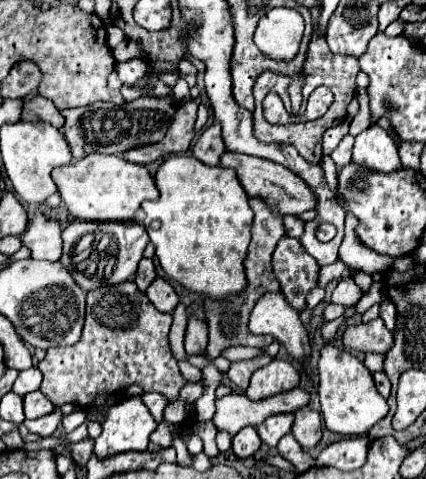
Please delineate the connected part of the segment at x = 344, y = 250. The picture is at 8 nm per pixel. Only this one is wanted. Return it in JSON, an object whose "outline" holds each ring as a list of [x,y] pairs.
{"outline":[[[347,215],[345,217],[345,239],[339,247],[339,259],[351,271],[351,275],[361,269],[389,269],[393,263],[391,261],[393,257],[385,257],[385,255],[373,253],[371,249],[365,249],[365,245],[361,245],[355,235],[355,227],[357,227],[357,219],[353,215]]]}

